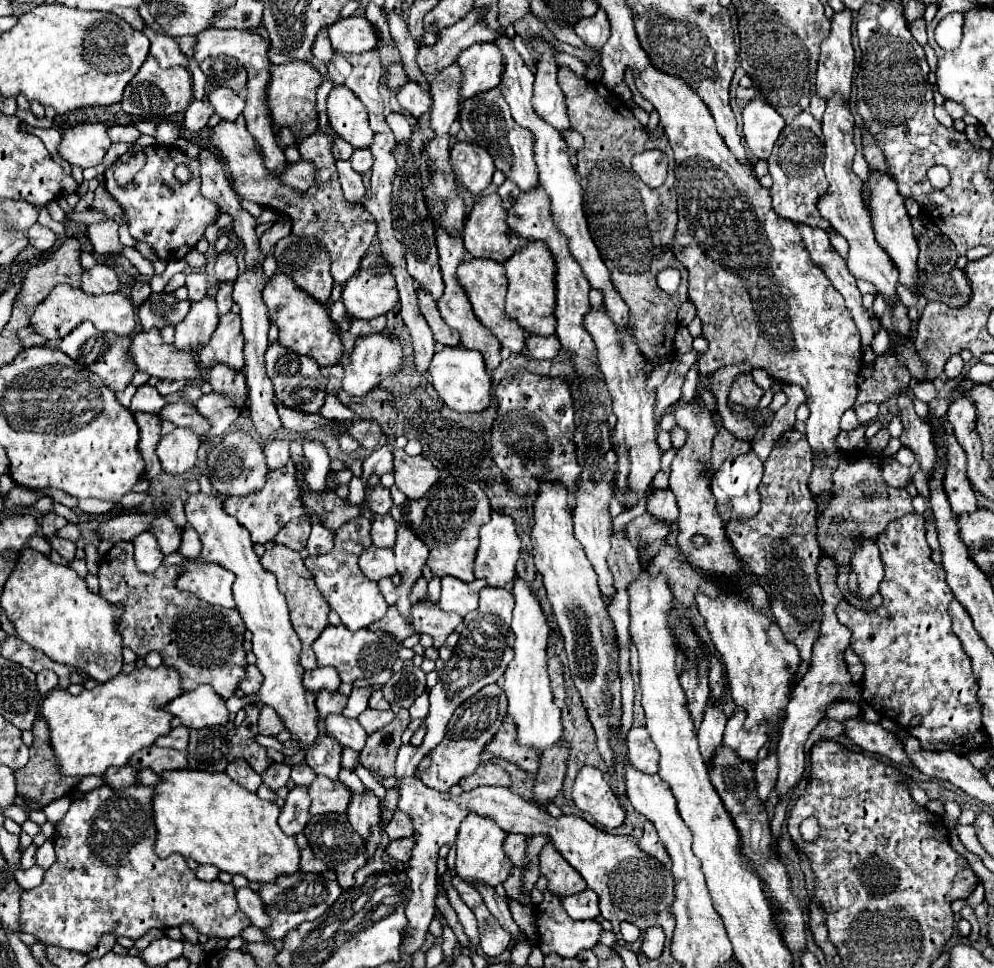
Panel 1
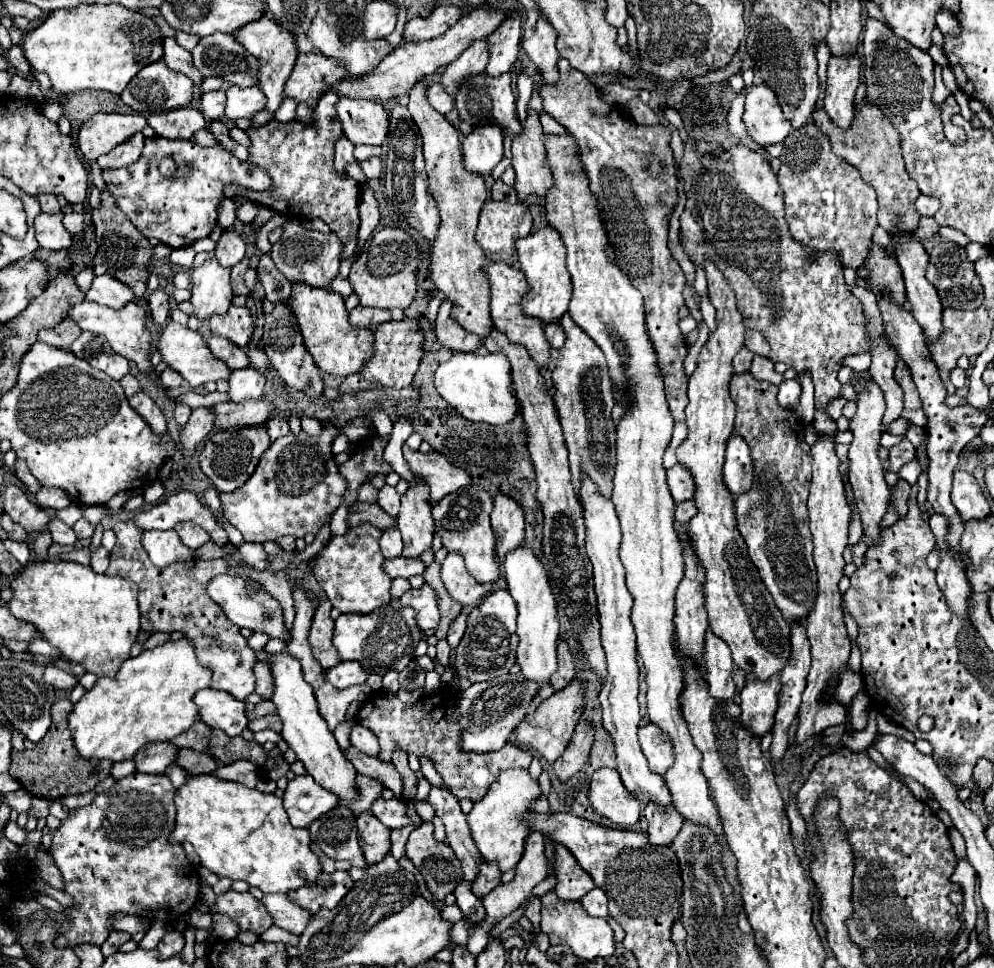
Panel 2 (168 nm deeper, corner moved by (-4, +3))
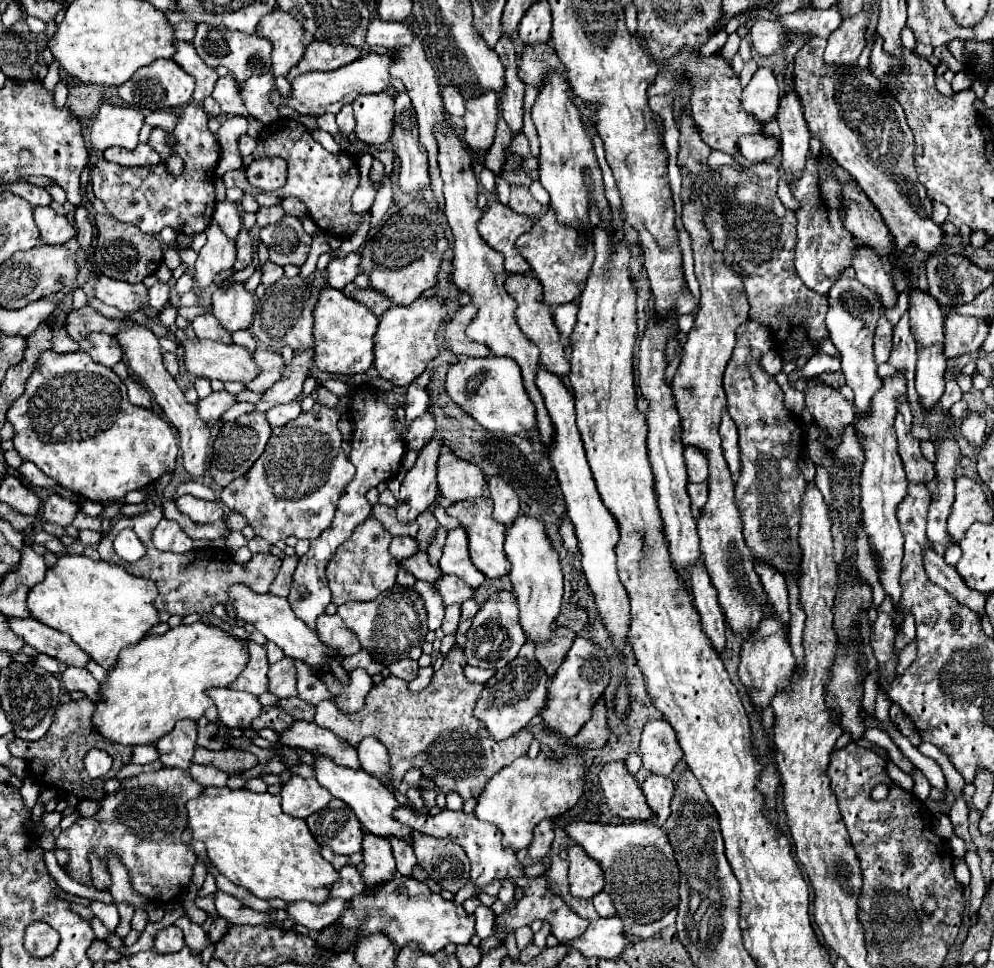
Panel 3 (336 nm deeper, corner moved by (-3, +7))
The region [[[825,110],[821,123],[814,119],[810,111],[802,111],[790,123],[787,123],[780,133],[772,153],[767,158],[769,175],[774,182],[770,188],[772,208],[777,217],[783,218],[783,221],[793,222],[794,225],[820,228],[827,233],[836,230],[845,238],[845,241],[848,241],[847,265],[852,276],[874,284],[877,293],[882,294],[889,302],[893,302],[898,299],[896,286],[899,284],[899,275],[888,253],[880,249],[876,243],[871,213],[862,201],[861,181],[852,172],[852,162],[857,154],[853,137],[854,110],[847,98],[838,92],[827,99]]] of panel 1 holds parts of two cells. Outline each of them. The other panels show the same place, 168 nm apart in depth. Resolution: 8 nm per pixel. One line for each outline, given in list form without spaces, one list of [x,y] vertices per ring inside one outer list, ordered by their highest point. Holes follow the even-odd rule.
[[[838,92],[827,99],[825,110],[821,125],[825,140],[824,173],[829,182],[829,191],[825,197],[820,198],[817,208],[820,215],[830,222],[833,230],[848,241],[847,265],[852,276],[874,284],[877,293],[882,294],[889,302],[893,302],[898,299],[896,286],[899,284],[899,275],[888,253],[880,249],[876,243],[871,213],[862,201],[861,181],[852,172],[852,162],[857,154],[853,137],[854,110],[847,98]]]
[[[802,111],[787,123],[767,158],[769,175],[773,184],[770,188],[771,204],[777,217],[794,225],[820,228],[827,233],[833,231],[828,220],[820,215],[817,208],[820,198],[829,191],[829,182],[824,173],[825,140],[822,125],[810,111]]]

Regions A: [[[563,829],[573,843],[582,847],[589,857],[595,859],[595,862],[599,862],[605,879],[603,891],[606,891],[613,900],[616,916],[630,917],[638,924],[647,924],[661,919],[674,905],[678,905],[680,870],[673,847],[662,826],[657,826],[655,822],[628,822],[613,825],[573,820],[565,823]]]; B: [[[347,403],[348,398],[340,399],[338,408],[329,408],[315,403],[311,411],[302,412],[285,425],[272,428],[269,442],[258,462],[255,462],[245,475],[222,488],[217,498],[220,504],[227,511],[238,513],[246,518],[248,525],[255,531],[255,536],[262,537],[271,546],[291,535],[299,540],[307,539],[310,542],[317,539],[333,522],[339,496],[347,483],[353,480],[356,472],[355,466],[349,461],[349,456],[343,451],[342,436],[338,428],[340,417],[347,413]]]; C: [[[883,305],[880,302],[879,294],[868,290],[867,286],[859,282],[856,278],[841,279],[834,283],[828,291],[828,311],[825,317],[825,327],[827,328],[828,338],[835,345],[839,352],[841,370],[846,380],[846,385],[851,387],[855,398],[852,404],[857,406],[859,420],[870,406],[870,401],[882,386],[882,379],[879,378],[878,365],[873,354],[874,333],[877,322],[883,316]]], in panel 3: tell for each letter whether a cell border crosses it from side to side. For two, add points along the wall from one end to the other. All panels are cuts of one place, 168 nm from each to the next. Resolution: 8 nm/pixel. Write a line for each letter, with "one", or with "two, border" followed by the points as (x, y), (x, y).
A: one
B: one
C: one

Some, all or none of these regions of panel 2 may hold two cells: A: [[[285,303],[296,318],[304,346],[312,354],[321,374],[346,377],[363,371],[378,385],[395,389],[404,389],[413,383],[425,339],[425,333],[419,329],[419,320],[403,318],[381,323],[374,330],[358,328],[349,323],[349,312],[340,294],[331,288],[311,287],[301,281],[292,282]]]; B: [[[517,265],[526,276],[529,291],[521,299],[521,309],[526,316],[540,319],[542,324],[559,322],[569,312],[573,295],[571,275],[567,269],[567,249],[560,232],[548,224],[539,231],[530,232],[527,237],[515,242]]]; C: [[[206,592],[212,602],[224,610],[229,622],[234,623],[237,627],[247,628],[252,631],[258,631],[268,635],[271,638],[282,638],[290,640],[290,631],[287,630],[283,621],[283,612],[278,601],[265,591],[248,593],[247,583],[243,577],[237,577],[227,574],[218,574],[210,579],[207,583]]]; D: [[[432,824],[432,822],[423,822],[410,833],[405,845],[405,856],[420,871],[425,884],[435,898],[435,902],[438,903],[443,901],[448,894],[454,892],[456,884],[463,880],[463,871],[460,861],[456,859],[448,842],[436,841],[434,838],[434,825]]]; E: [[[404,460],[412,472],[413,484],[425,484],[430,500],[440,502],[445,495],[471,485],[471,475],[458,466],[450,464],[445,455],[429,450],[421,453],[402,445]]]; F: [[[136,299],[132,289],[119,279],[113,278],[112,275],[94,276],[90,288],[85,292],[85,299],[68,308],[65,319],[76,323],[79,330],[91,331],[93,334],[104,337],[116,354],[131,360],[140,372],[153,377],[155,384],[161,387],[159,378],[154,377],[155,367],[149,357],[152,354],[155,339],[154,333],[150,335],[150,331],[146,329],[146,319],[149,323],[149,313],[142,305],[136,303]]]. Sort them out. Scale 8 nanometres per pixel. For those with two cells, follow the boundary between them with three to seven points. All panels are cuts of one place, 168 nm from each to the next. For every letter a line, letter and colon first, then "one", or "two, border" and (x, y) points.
A: two, border (373, 330), (372, 353), (363, 363), (362, 370)
B: one
C: one
D: one
E: one
F: two, border (85, 298), (105, 306), (110, 306), (113, 309), (118, 309), (126, 302), (135, 300)

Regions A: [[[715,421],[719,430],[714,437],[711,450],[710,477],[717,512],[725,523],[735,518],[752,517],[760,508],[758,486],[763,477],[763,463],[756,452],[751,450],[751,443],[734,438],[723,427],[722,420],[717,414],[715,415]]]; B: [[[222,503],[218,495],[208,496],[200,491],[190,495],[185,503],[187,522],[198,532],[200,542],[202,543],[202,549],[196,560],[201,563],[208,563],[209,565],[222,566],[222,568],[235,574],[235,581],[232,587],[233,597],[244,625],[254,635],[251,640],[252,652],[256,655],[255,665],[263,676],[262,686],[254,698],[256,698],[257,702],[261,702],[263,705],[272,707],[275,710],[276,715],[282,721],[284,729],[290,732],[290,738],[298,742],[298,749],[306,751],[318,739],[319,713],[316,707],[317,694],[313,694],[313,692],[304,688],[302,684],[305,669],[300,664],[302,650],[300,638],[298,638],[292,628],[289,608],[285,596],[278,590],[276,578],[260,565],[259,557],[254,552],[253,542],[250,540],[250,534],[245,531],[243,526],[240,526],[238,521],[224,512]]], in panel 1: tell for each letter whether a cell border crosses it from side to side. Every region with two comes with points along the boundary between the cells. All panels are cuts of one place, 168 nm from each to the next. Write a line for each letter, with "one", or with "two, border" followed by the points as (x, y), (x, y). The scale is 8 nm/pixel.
A: two, border (750, 449), (745, 453), (729, 456), (710, 474)
B: one

